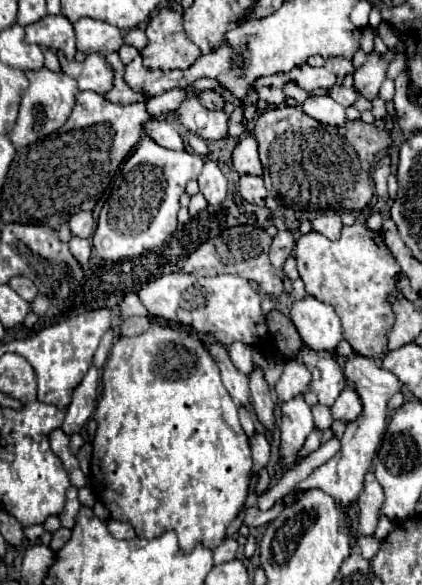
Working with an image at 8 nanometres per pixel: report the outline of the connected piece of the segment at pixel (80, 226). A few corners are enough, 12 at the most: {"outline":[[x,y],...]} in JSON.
{"outline":[[90,211],[72,215],[68,225],[74,237],[90,239],[96,221]]}

